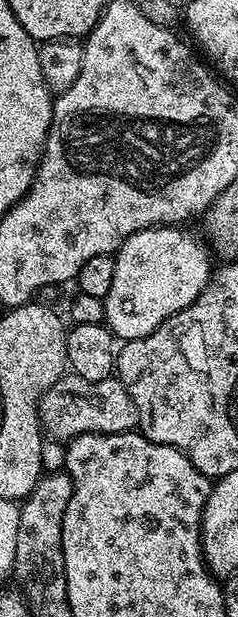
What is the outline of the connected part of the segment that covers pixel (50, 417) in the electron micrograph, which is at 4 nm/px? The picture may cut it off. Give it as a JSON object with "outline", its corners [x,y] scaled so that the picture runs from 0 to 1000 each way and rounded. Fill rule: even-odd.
{"outline":[[[307,608],[261,609],[181,640],[164,653],[164,679],[181,697],[248,718],[286,718],[357,702],[534,702],[580,690],[563,648],[483,609],[403,622]]]}

